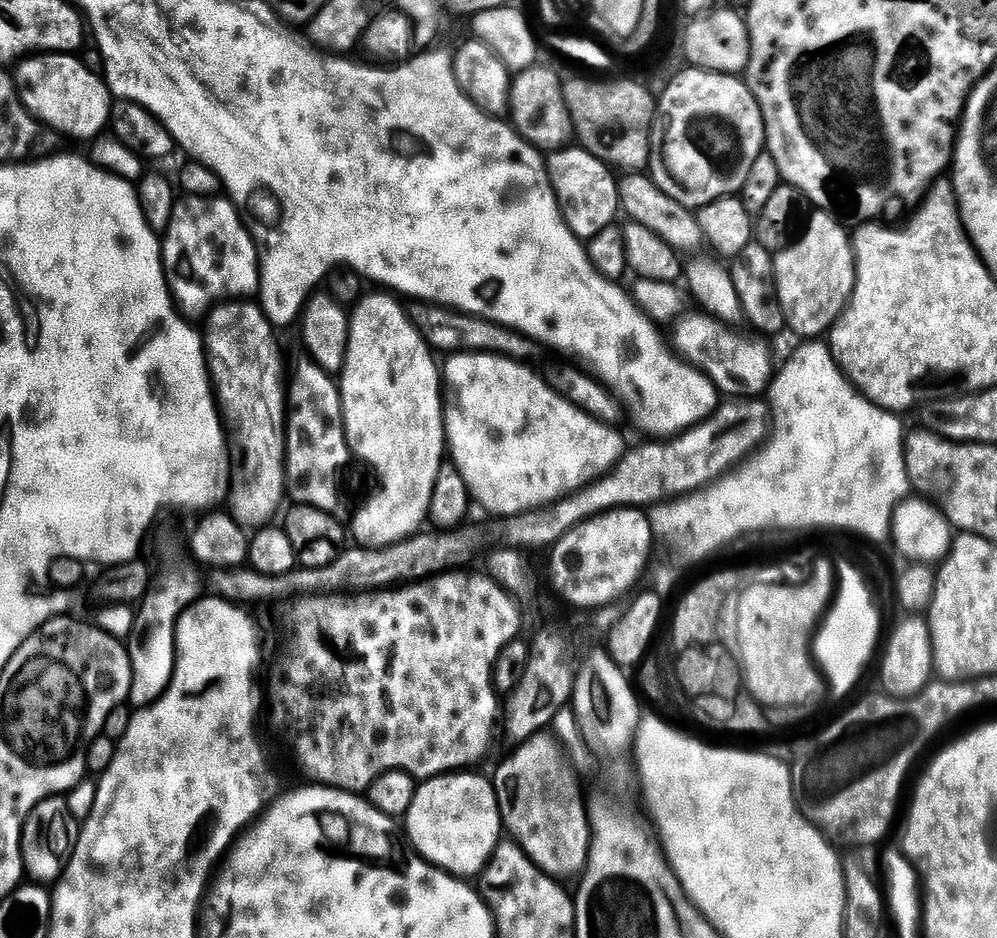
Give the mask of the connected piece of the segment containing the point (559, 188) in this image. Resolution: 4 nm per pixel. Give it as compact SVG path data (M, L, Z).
M565 146L547 153L546 167L549 185L556 191L556 201L560 204L560 215L577 240L590 241L617 223L616 215L619 217L622 212L620 186L617 173L608 165L582 147Z

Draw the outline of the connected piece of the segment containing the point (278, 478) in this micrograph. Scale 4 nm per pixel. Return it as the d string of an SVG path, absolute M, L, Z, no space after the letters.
M220 302L207 313L208 329L203 329L202 335L210 361L210 375L218 389L219 397L225 409L232 408L236 416L240 416L240 436L244 439L244 464L248 467L248 489L244 492L244 512L248 515L247 523L249 525L264 526L269 523L268 520L280 508L280 503L286 500L286 432L284 436L284 424L286 428L286 412L284 416L284 356L280 353L280 344L276 341L277 333L274 331L274 325L269 322L268 316L264 313L263 307L256 302Z

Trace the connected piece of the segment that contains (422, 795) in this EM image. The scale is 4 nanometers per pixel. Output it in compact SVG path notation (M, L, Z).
M457 770L434 776L417 787L406 817L408 832L416 839L421 856L444 872L461 878L479 877L500 845L502 808L496 788L484 776L472 770Z

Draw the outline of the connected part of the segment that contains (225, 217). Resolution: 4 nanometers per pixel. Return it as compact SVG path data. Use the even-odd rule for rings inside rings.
M185 195L177 199L172 221L162 240L164 271L168 274L168 287L177 305L189 317L203 317L213 305L227 297L224 296L227 292L232 298L252 298L255 292L257 295L261 291L262 252L256 249L256 240L248 233L239 211L241 209L228 198Z

